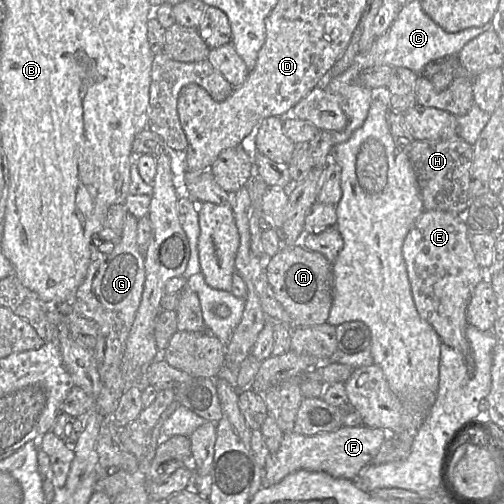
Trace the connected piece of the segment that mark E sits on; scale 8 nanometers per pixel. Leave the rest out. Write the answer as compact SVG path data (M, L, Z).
M424 210L403 242L402 255L420 317L435 329L443 344L463 356L469 374L474 374L475 362L466 335L467 310L474 289L486 278L486 272L476 261L470 236L463 216Z

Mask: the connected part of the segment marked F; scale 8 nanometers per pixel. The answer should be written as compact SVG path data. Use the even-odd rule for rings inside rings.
M364 425L340 428L313 436L292 431L284 433L279 449L270 453L263 467L263 487L279 483L284 477L300 469L325 472L334 478L353 480L369 465L378 453L388 432Z

